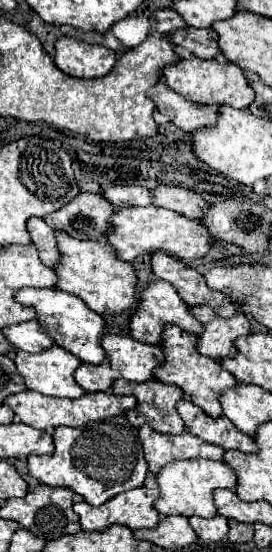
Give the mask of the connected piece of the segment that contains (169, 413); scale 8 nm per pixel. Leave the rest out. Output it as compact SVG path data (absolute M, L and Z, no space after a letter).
M127 380L113 382L113 394L133 394L137 408L127 412L127 420L133 426L149 424L165 434L181 434L187 430L183 418L177 412L177 402L185 398L181 388L149 380L145 384L129 384Z

